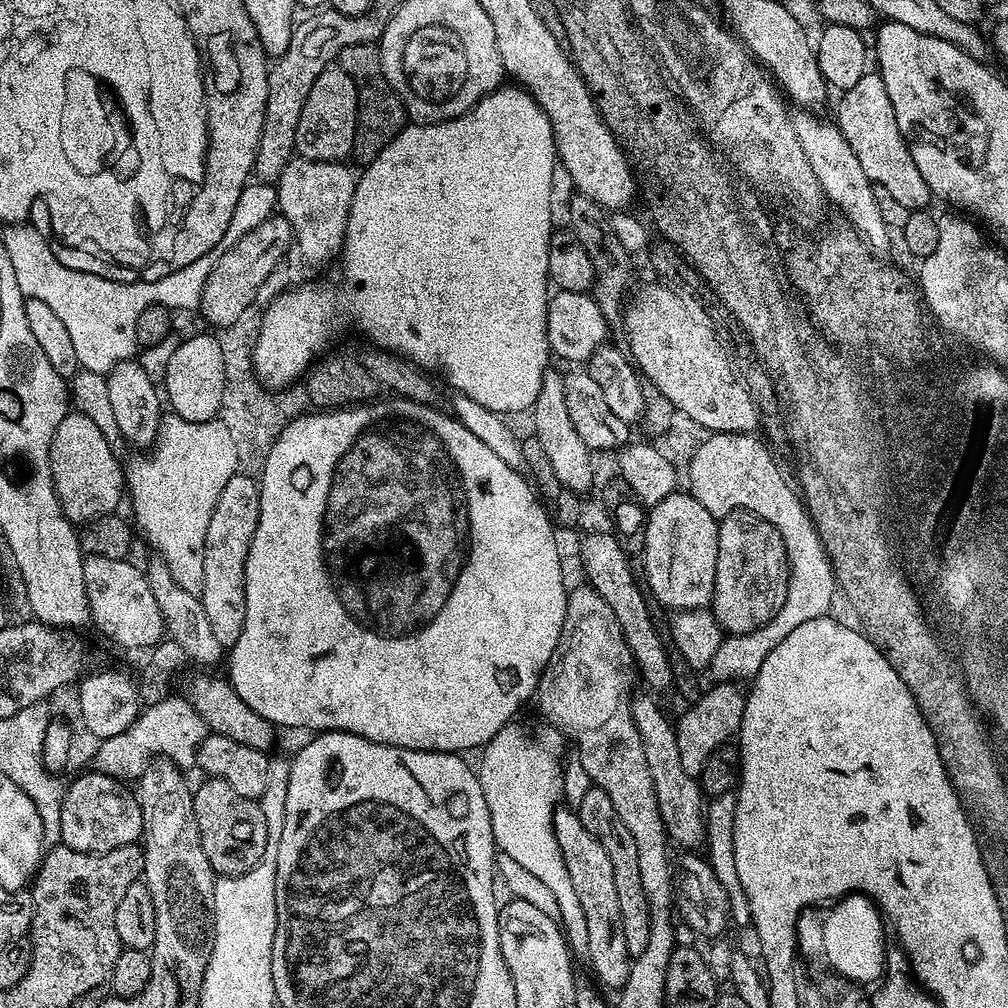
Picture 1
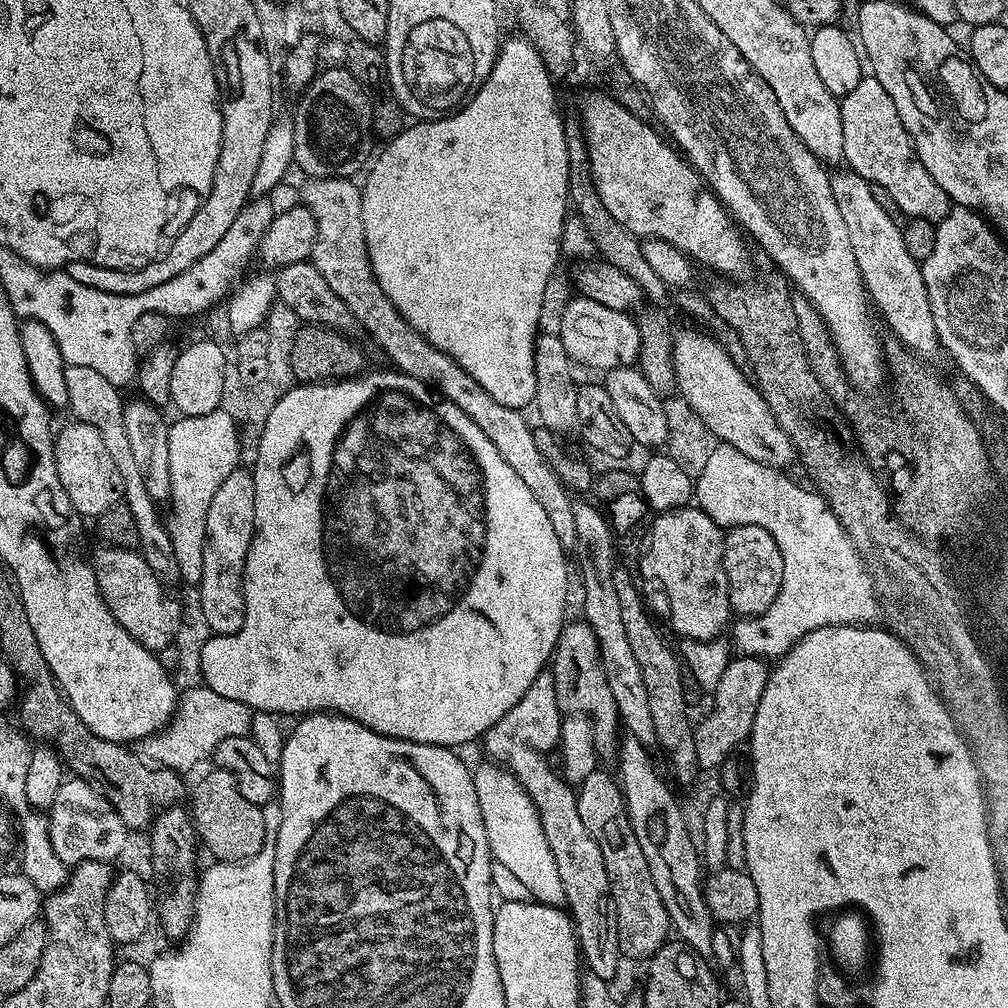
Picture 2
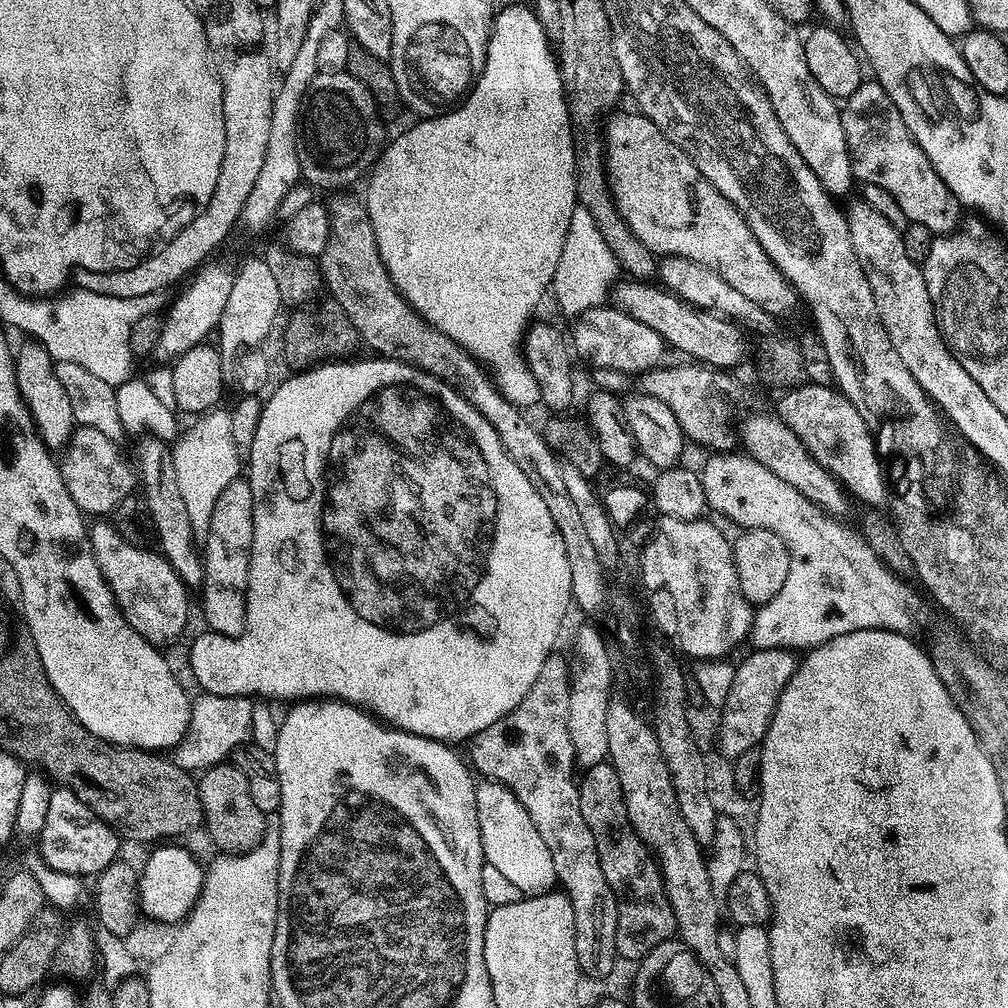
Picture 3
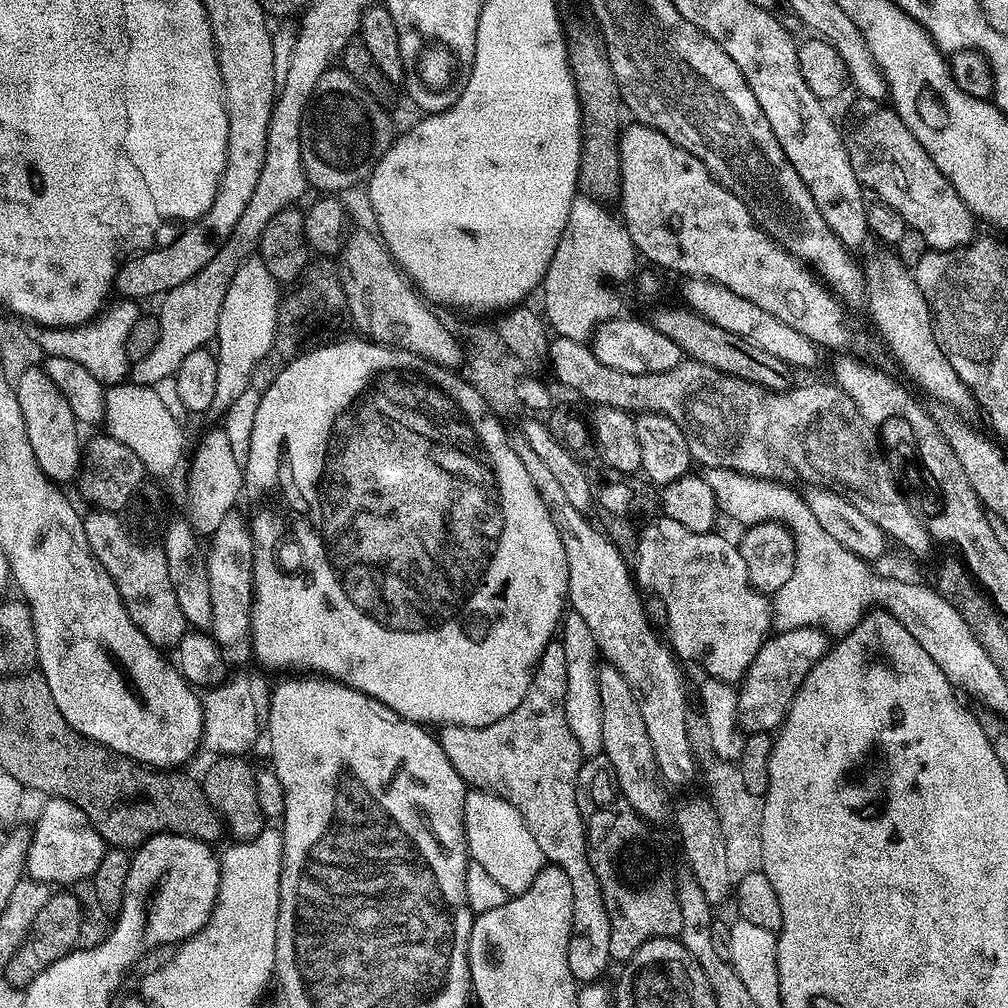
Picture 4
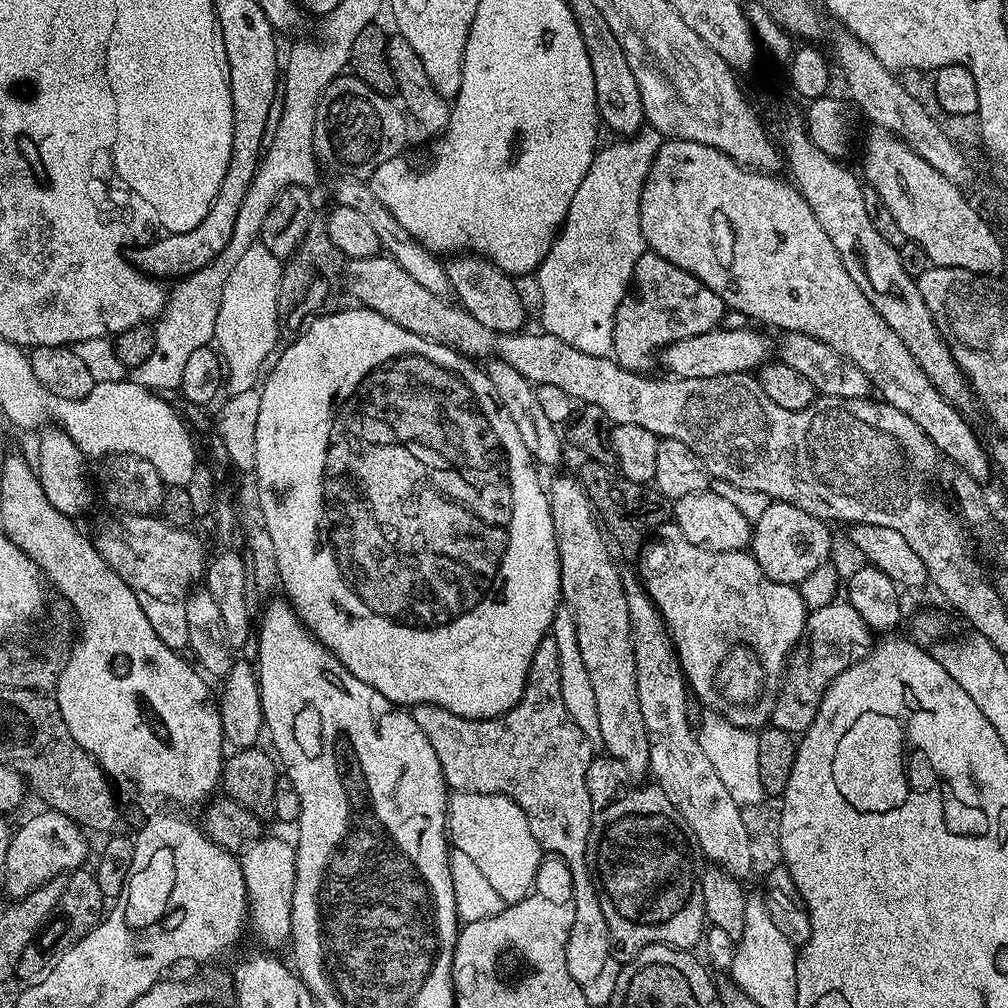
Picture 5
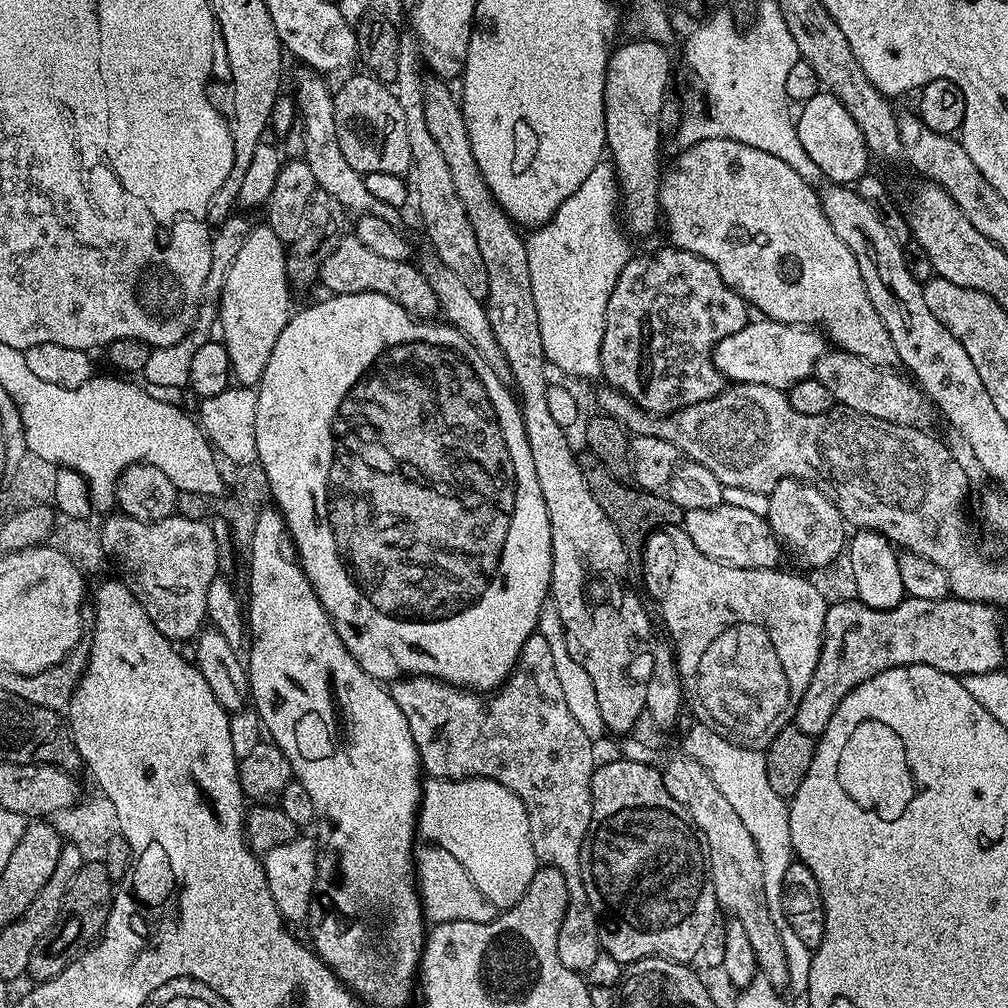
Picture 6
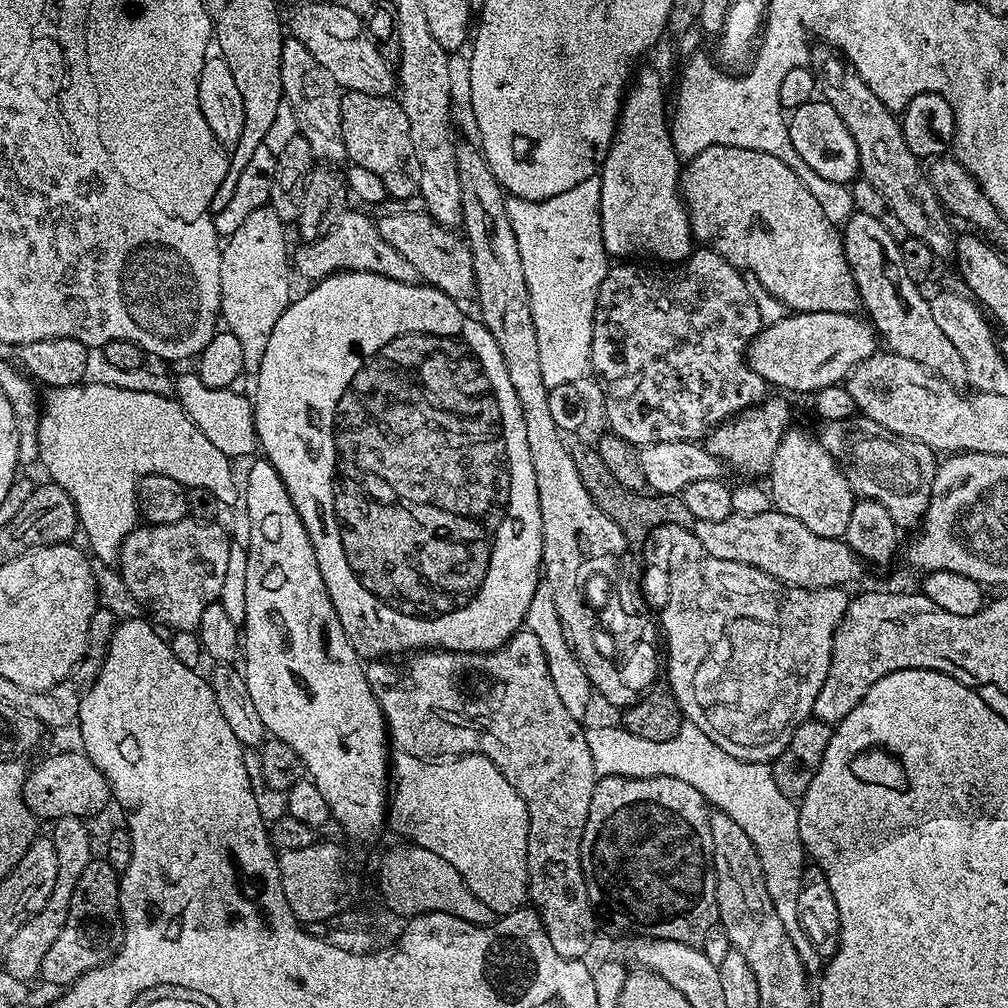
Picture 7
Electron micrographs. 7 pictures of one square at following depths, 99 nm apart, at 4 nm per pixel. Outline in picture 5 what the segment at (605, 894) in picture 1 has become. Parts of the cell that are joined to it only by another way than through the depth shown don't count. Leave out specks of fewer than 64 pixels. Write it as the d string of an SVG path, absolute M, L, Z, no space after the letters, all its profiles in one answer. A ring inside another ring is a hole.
M549 634L542 638L542 642L538 642L538 650L534 650L534 658L528 667L528 681L522 698L509 712L489 720L471 720L450 714L450 710L442 706L418 704L411 709L411 713L414 722L418 722L418 730L422 730L430 746L434 746L434 754L438 754L438 766L442 766L444 780L453 793L477 792L508 796L519 806L522 814L526 814L530 834L534 834L541 849L549 857L566 862L574 882L574 926L570 926L570 938L566 938L566 970L570 970L570 978L574 978L574 982L584 985L601 972L614 945L608 935L606 914L602 914L600 894L592 883L588 866L592 803L590 790L586 790L586 770L592 761L594 747L578 728L578 723L570 718L562 700L560 681L557 643Z

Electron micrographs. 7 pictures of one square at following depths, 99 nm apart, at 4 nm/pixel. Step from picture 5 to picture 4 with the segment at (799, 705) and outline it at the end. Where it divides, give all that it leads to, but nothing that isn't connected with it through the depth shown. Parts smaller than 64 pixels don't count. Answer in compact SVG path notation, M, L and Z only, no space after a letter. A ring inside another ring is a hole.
M823 627L818 628L795 628L794 630L780 630L769 635L764 641L754 662L748 668L747 675L744 676L742 685L738 690L738 722L745 733L767 732L775 733L788 717L790 706L798 694L798 690L804 684L804 680L811 670L830 649L829 633Z

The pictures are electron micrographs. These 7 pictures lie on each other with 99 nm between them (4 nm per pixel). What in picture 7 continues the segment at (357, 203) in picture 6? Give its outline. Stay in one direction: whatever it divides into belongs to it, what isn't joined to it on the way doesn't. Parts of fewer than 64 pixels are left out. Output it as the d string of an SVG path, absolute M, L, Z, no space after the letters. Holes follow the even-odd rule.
M289 35L282 46L282 90L283 103L292 111L296 119L295 131L310 142L313 157L320 162L348 160L346 142L342 138L342 89L334 82L334 74L298 42L298 38Z

